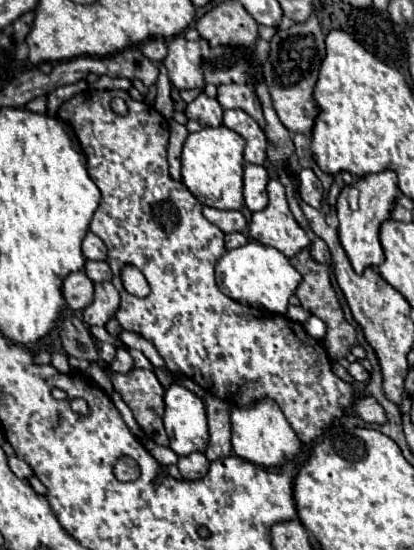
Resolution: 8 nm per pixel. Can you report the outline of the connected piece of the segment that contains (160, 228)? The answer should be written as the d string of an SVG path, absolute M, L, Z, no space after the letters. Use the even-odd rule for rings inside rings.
M92 89L68 99L58 109L56 117L74 129L86 155L88 175L102 193L102 201L90 223L90 231L96 233L108 247L108 265L114 273L112 283L118 287L122 297L116 319L126 331L146 337L158 349L170 371L186 375L204 391L228 401L230 405L248 405L260 397L272 397L304 445L314 443L314 439L322 435L332 419L342 417L346 409L352 409L368 423L386 423L384 409L372 397L356 401L354 387L332 373L322 343L312 339L300 323L290 321L286 315L270 315L270 311L258 311L254 307L234 303L232 299L226 299L222 291L218 291L214 281L214 265L226 253L224 233L206 221L202 215L202 203L186 189L186 185L172 181L168 175L166 145L170 125L152 105L130 99L128 91ZM114 97L126 99L128 115L120 117L110 109L110 101ZM128 263L138 267L148 277L150 293L142 299L130 295L122 287L120 271Z

